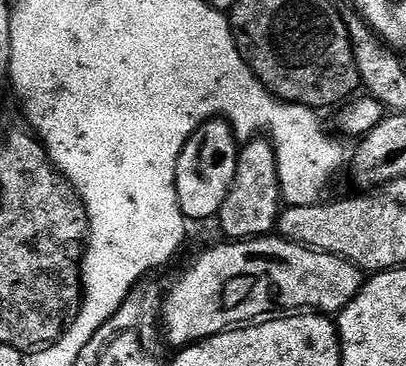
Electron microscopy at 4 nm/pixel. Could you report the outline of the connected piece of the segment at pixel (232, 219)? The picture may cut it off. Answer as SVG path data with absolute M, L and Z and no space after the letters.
M253 137L239 148L234 181L226 193L226 201L222 201L218 222L224 230L223 238L228 241L243 241L271 236L281 210L276 154L267 138Z

